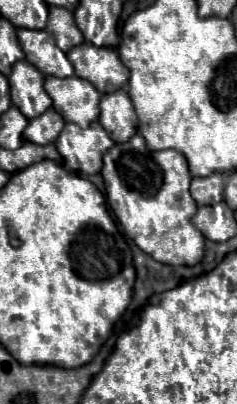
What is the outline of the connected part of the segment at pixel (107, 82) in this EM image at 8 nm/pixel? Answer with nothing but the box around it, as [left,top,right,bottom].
[67,44,129,94]

